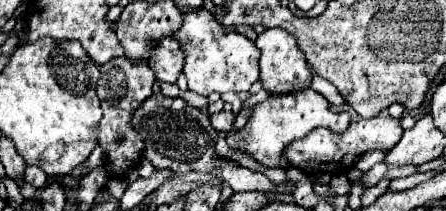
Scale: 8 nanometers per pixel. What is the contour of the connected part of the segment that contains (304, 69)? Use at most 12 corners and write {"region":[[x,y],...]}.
{"region":[[283,28],[255,40],[269,94],[307,90],[313,74]]}

